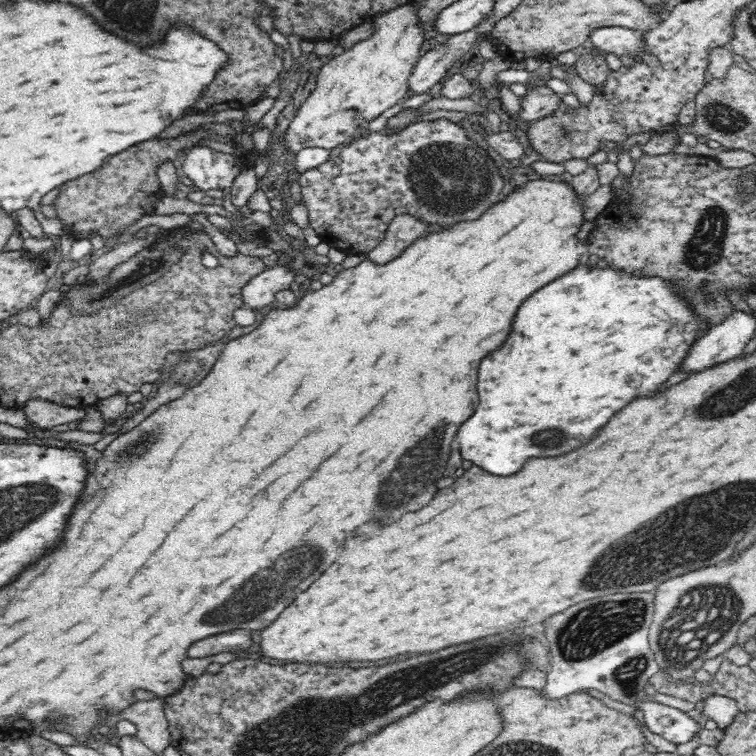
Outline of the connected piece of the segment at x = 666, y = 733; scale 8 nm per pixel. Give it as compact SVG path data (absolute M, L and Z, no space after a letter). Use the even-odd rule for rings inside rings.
M649 698L638 701L635 706L642 724L650 732L666 738L668 742L684 744L690 742L698 732L698 722L682 710L655 700L651 701Z

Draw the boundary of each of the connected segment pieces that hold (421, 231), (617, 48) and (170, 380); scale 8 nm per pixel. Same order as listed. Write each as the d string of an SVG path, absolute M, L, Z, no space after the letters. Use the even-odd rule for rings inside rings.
M410 214L396 215L389 224L384 240L367 252L366 258L376 264L384 264L394 260L408 244L412 244L416 238L424 236L428 230L426 223Z
M619 26L597 28L591 32L588 40L596 48L601 48L608 53L614 53L622 58L623 54L630 58L640 59L646 65L657 63L657 58L647 53L642 32L626 29Z
M220 342L216 344L209 344L207 347L199 348L191 351L172 351L165 356L164 366L161 368L160 384L156 390L156 395L150 400L144 400L144 407L141 413L134 412L126 421L127 425L122 428L122 431L129 431L130 428L134 428L137 423L144 420L146 416L152 414L159 406L166 404L166 402L172 402L176 398L180 398L186 390L196 384L200 384L208 374L210 374L211 368L220 356L224 345Z

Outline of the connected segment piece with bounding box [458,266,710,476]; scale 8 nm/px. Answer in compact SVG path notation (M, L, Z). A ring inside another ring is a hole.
M578 266L576 270L572 270L570 274L554 280L552 284L540 288L540 292L534 292L520 308L520 312L516 314L514 320L514 328L512 334L508 338L508 342L488 354L482 364L480 364L480 374L478 374L478 396L480 402L476 408L476 414L460 426L458 430L458 450L462 454L464 460L474 462L476 466L480 466L482 470L496 474L496 476L510 476L514 472L518 472L522 468L522 464L528 458L544 458L544 456L558 456L564 452L570 452L572 448L582 446L584 442L588 442L592 436L596 436L596 432L620 410L624 408L628 402L632 402L636 396L648 396L648 394L658 394L660 386L676 372L680 360L684 358L684 354L688 352L690 344L702 336L702 332L706 332L710 328L705 320L696 318L688 304L682 302L678 298L678 294L674 294L674 288L660 280L660 278L632 278L620 272L614 272L610 268L600 270L600 268L584 268Z

